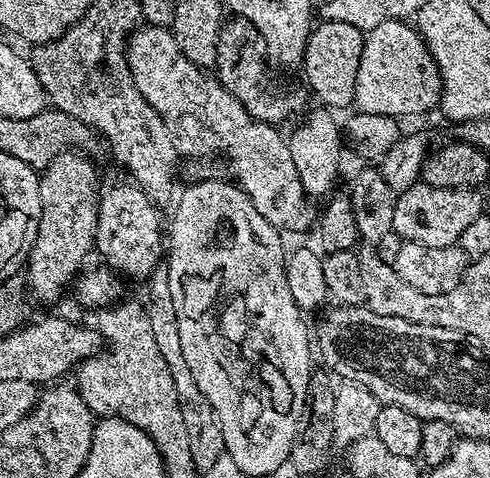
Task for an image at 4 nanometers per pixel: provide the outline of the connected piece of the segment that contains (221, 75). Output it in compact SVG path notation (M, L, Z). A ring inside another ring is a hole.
M229 17L222 22L219 29L219 39L215 45L217 65L215 77L238 99L252 119L260 123L281 125L281 122L300 105L301 99L293 91L280 91L273 84L267 66L265 43L261 34L251 25L251 21L240 17Z

